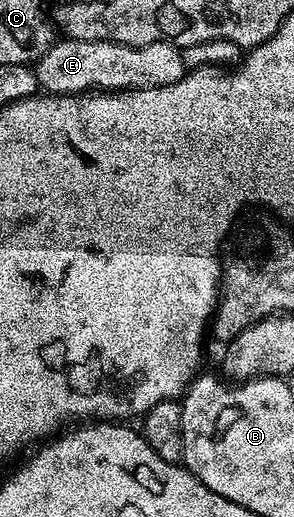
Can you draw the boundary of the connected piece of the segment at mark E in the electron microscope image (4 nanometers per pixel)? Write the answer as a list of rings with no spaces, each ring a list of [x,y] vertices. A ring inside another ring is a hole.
[[[57,39],[50,50],[42,59],[34,65],[37,85],[45,93],[54,96],[78,96],[97,92],[131,92],[133,88],[157,88],[158,86],[170,86],[181,80],[186,67],[183,64],[181,49],[175,44],[166,42],[154,42],[150,46],[135,48],[118,42],[106,42],[105,40],[69,40]]]

